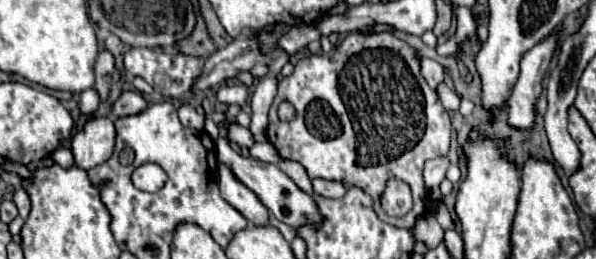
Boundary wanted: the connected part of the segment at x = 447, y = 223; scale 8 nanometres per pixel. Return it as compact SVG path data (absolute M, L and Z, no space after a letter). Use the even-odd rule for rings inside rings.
M443 202L439 204L439 207L435 213L435 218L444 230L455 229L455 224Z

